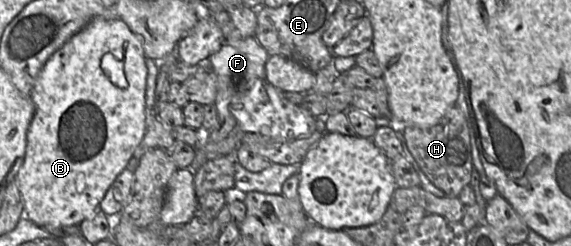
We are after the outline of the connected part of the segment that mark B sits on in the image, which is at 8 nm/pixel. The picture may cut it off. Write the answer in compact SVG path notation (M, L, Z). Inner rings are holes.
M101 17L94 18L80 32L71 37L59 50L57 50L42 67L36 82L29 94L35 112L27 131L26 152L22 166L20 167L16 181L18 189L24 201L24 216L39 227L45 226L72 226L80 225L83 220L91 218L99 209L106 192L115 181L117 176L127 168L129 160L136 156L140 159L139 146L146 133L146 86L148 68L146 56L143 50L143 37L132 32L122 20L106 20ZM111 53L116 59L124 62L125 77L128 82L126 89L115 86L101 67L101 59L104 54Z

